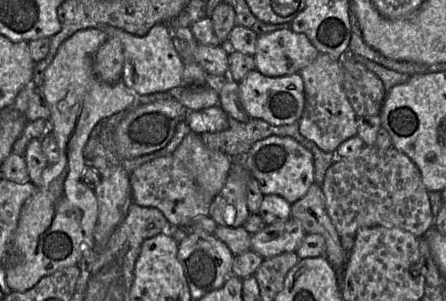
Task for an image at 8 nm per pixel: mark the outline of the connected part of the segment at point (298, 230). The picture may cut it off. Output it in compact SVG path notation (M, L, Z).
M290 217L278 221L251 235L251 249L263 259L269 259L285 252L296 252L306 235L302 225Z

